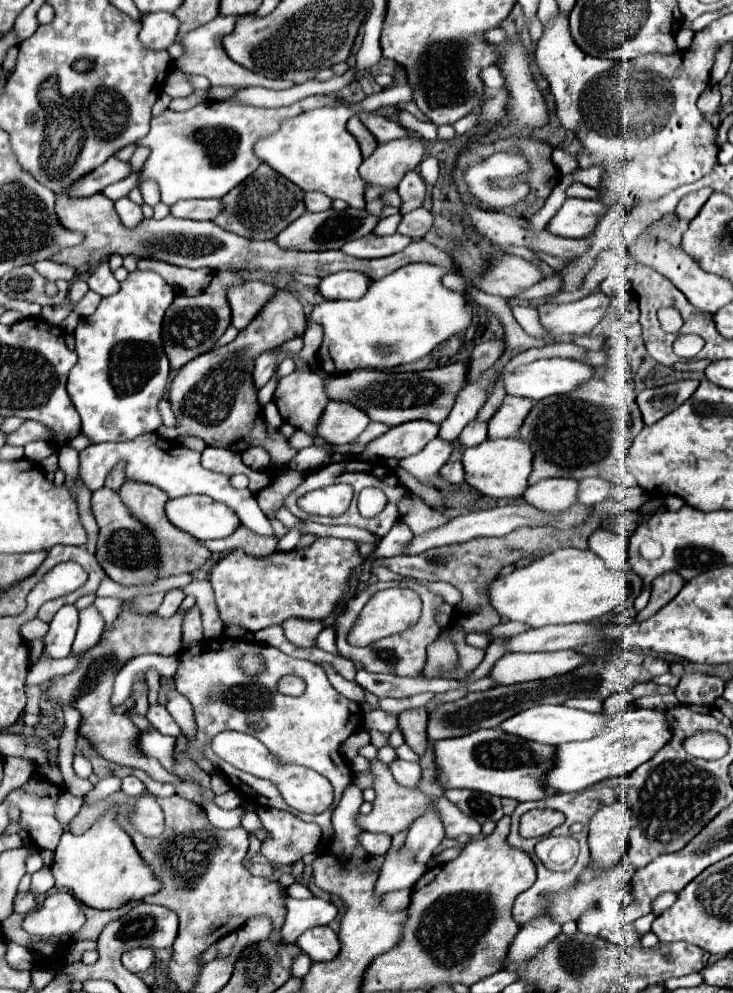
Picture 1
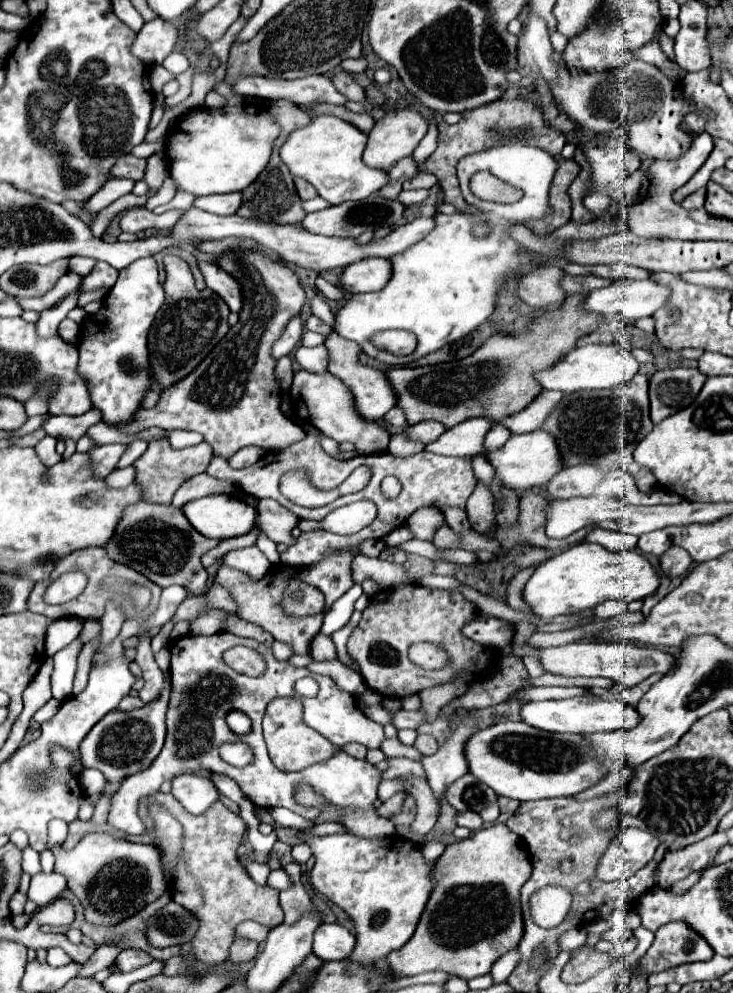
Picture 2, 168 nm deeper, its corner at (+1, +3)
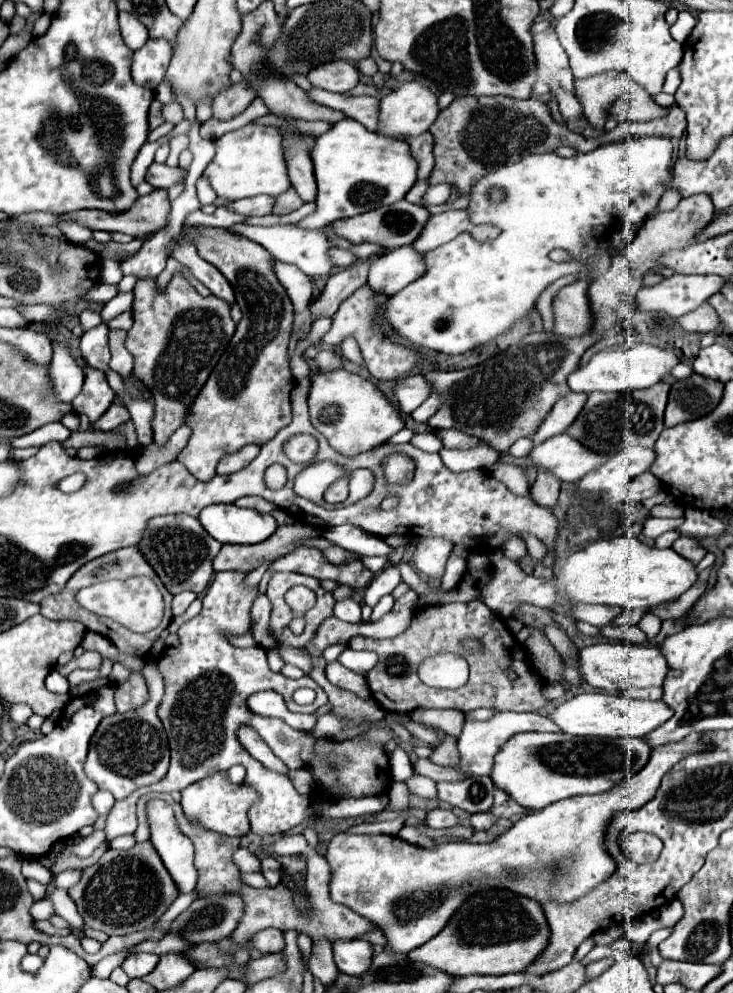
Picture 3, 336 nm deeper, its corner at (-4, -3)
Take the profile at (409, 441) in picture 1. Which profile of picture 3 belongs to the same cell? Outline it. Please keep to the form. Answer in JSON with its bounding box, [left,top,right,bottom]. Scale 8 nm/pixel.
[436,430,482,448]

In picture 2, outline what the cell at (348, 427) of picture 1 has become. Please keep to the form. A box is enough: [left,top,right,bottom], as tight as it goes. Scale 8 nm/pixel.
[325,332,395,422]

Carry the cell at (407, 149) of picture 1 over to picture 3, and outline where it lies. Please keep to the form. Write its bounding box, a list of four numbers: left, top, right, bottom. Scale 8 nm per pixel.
[378,80,440,138]

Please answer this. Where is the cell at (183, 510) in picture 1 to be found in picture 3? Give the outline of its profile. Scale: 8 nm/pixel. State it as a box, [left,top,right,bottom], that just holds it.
[200,504,278,544]

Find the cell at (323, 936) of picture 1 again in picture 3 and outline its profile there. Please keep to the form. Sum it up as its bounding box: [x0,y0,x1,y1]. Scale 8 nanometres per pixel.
[332,940,372,976]

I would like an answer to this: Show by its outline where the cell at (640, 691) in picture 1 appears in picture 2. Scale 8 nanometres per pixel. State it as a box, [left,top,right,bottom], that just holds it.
[619,676,659,706]

